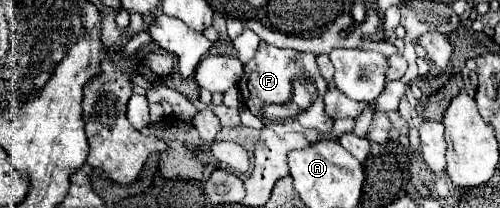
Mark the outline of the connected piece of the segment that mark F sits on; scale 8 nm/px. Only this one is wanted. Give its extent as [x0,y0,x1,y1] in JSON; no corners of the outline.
[238,41,332,135]

